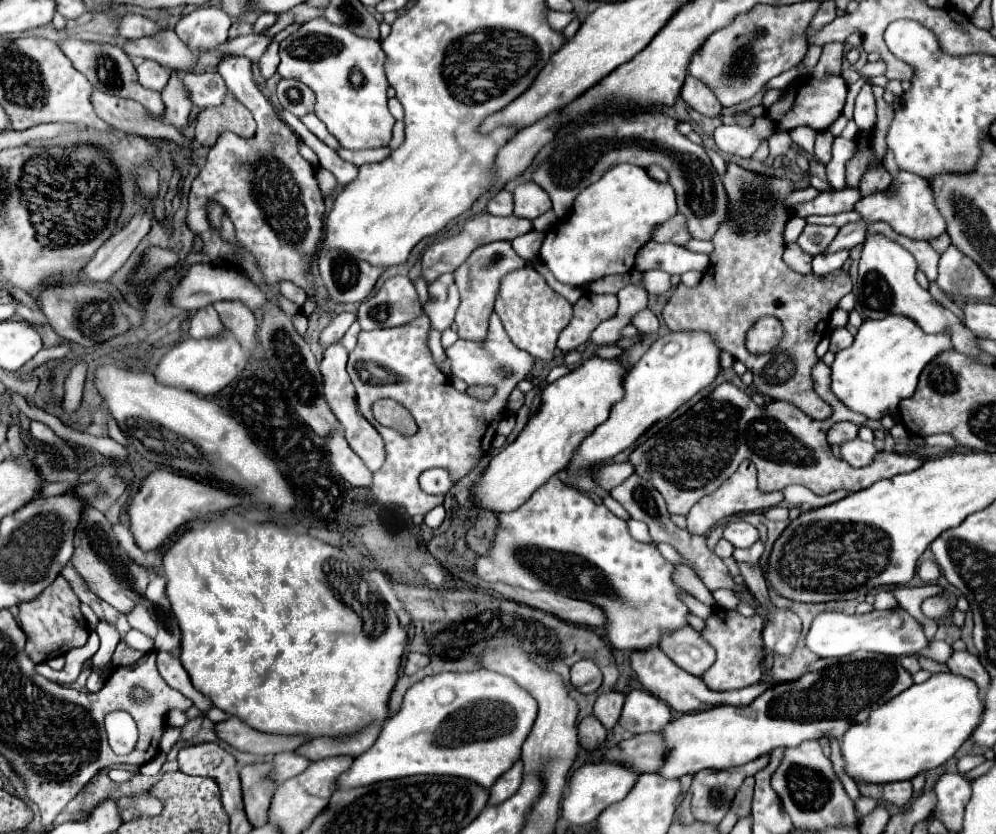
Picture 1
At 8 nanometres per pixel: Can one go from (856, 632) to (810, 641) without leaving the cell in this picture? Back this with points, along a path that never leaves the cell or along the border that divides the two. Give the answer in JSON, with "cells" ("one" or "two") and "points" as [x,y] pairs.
{"cells":"one","points":[[833,636]]}

